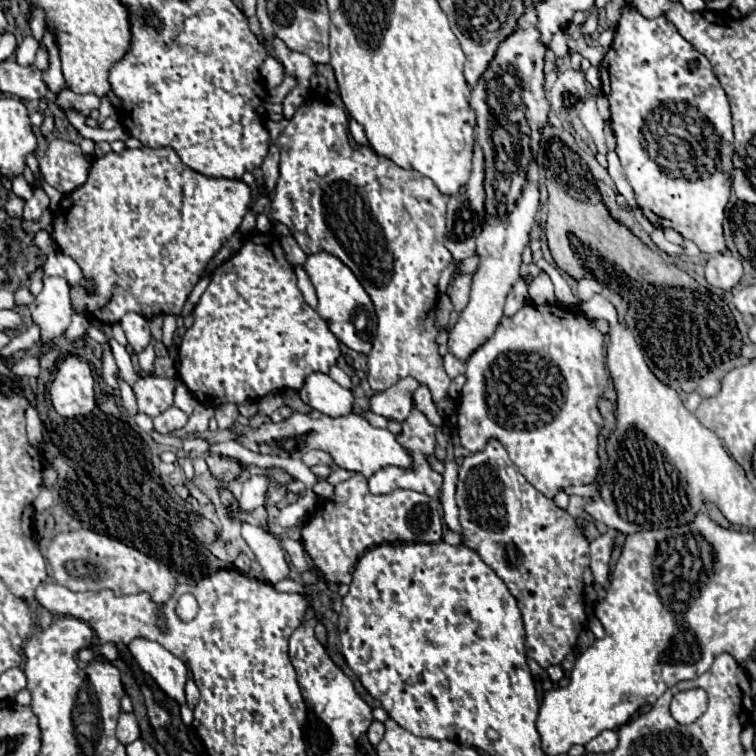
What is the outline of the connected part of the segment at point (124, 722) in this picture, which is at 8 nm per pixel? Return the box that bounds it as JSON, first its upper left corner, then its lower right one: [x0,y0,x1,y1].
[116,713,140,745]

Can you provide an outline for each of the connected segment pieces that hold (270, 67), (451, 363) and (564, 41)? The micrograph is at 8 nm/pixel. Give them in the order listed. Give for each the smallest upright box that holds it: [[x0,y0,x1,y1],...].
[[260,55,284,89],[443,353,465,377],[552,22,576,59]]

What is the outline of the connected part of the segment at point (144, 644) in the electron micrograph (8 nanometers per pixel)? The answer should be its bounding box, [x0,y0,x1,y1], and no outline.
[128,637,186,703]

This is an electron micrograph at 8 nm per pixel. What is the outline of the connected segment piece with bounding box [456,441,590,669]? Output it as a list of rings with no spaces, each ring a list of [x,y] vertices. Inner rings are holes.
[[[490,441],[484,451],[464,457],[456,487],[456,503],[460,507],[460,523],[468,547],[496,571],[518,601],[526,629],[526,655],[532,657],[542,669],[560,665],[574,649],[580,631],[586,627],[582,573],[590,565],[590,555],[588,541],[578,529],[574,517],[556,507],[552,499],[546,499],[526,481],[498,441]]]

